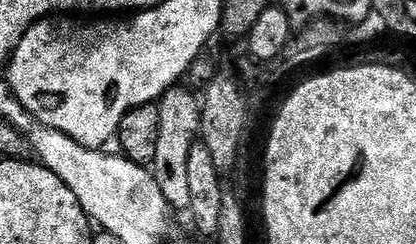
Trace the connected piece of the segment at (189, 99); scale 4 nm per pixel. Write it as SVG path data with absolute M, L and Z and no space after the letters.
M178 84L169 90L156 103L159 112L159 140L151 171L160 191L174 211L188 211L191 204L191 191L187 173L187 160L191 156L193 143L198 141L201 132L201 102L193 90Z

